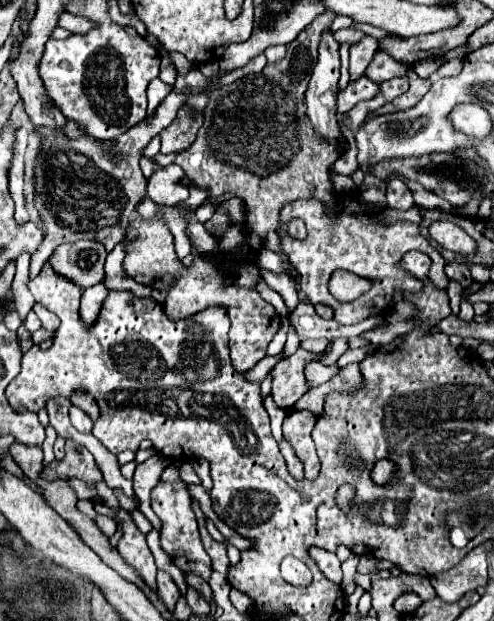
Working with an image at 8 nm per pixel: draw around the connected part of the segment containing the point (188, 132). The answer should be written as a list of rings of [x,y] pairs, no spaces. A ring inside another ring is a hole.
[[[190,106],[180,108],[178,118],[168,128],[164,128],[164,132],[160,132],[160,138],[162,138],[160,152],[170,154],[170,152],[186,150],[196,140],[196,132],[200,126],[202,126],[202,112],[192,116]]]

